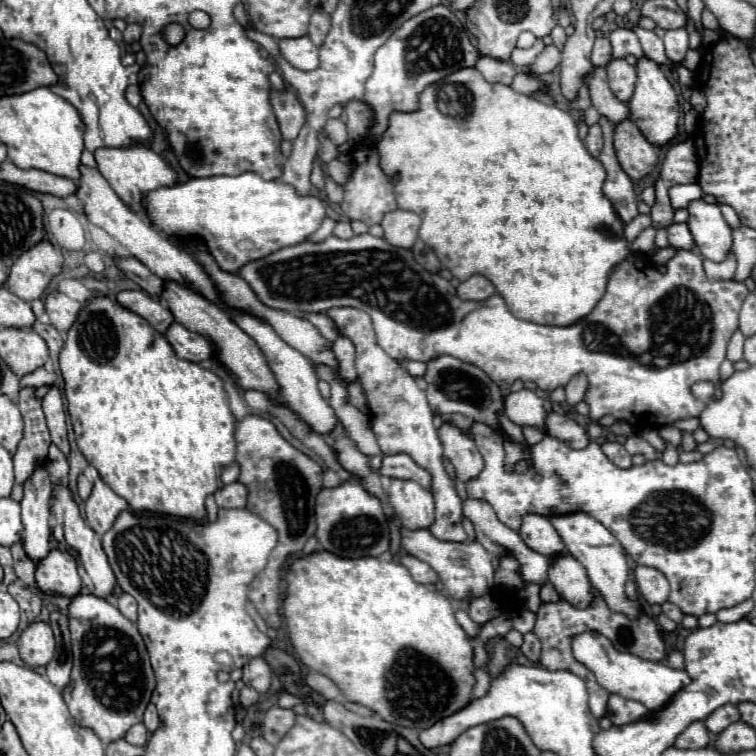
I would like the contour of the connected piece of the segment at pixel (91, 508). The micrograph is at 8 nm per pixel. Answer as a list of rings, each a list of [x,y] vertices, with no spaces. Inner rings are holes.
[[[101,478],[95,480],[93,492],[85,502],[85,514],[87,514],[87,524],[103,536],[115,522],[117,514],[127,510],[129,504],[121,496],[117,496]]]

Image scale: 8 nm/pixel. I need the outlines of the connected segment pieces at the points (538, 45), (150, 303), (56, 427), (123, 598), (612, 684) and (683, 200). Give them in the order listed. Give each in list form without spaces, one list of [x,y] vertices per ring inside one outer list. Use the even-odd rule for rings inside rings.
[[[537,40],[531,48],[527,48],[527,50],[521,50],[521,48],[515,48],[513,50],[513,54],[511,54],[511,62],[513,64],[517,64],[517,66],[527,66],[527,64],[531,64],[535,58],[537,58],[537,54],[541,54],[543,52],[543,40]]]
[[[125,290],[117,294],[117,302],[135,314],[143,316],[157,332],[167,332],[167,328],[175,322],[173,314],[161,304],[161,300],[155,300],[151,294],[143,290]]]
[[[55,384],[49,386],[49,392],[43,398],[43,412],[45,412],[45,418],[47,418],[47,428],[51,432],[53,444],[57,444],[63,454],[69,454],[63,398],[61,398],[61,392],[59,392],[59,388]]]
[[[123,592],[123,594],[117,594],[115,600],[117,600],[117,608],[121,610],[121,614],[125,618],[129,618],[131,622],[135,622],[137,620],[137,602],[135,602],[135,598]]]
[[[583,632],[573,638],[573,654],[575,658],[585,664],[597,678],[597,682],[609,690],[611,694],[619,694],[623,698],[631,698],[647,706],[651,712],[657,712],[665,708],[671,698],[683,690],[689,684],[689,676],[685,670],[675,670],[663,662],[651,662],[651,660],[641,660],[629,652],[619,652],[613,648],[613,644],[597,634],[597,632]]]
[[[681,184],[681,186],[675,186],[671,190],[671,198],[673,198],[673,208],[687,208],[687,204],[691,200],[699,200],[703,198],[703,192],[701,192],[701,186],[699,184]]]

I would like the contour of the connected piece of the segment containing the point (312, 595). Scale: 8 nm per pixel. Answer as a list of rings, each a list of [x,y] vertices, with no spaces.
[[[317,550],[293,560],[285,582],[283,616],[289,622],[295,654],[309,670],[329,676],[349,702],[363,704],[397,726],[429,728],[473,698],[473,648],[455,620],[449,598],[433,586],[417,584],[401,562],[373,556],[345,560],[333,552]]]

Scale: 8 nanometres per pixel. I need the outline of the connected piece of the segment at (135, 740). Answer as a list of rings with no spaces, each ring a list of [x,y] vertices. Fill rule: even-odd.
[[[135,724],[133,728],[129,728],[129,732],[125,734],[125,740],[129,742],[129,744],[133,744],[133,746],[145,746],[145,742],[147,742],[147,728],[143,726],[143,724]]]

